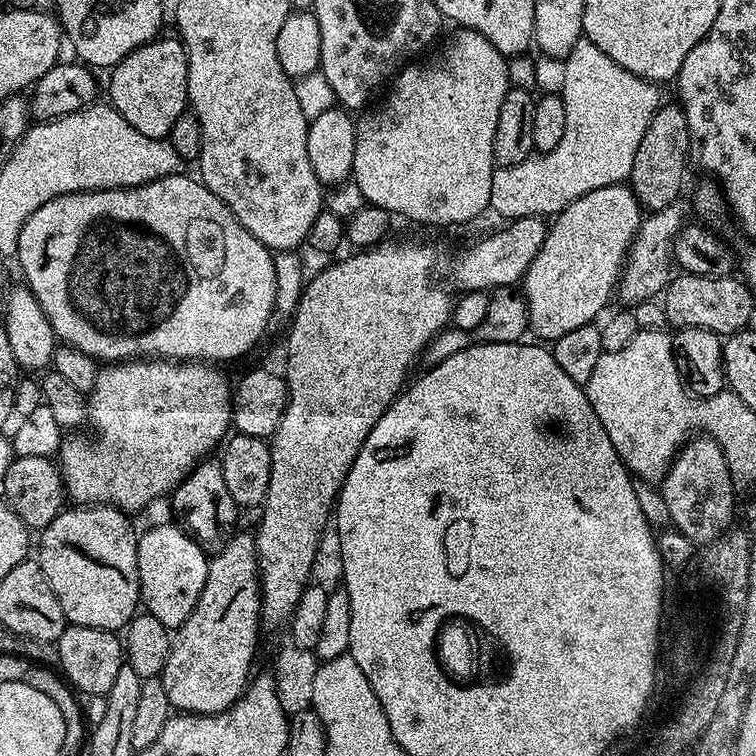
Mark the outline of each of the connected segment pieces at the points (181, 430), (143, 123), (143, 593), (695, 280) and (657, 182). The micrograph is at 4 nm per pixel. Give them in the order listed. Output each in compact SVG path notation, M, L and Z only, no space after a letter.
M133 358L101 367L86 400L86 420L89 425L92 423L96 437L91 440L88 436L68 434L60 441L58 467L67 499L76 506L107 504L135 514L159 496L175 492L184 477L232 428L234 388L216 368L219 367L212 362L173 362L163 358Z
M161 34L138 46L111 69L108 96L112 107L146 138L165 139L188 103L188 51L179 35Z
M175 523L156 524L145 532L139 533L136 542L136 553L138 554L138 578L140 579L140 599L142 608L147 615L158 618L162 626L169 630L175 630L190 618L194 606L198 606L198 598L202 594L202 586L206 586L206 574L208 573L209 557L204 556L205 549L197 544L183 528Z
M680 274L664 289L664 316L673 324L673 329L701 328L710 330L722 338L743 332L752 320L752 296L747 283L735 275L690 276Z
M661 103L650 126L646 126L646 134L642 134L642 143L638 145L638 154L634 154L634 166L628 175L632 193L635 194L641 209L654 213L670 206L670 202L681 199L684 167L687 164L690 164L690 141L686 114L679 103Z

